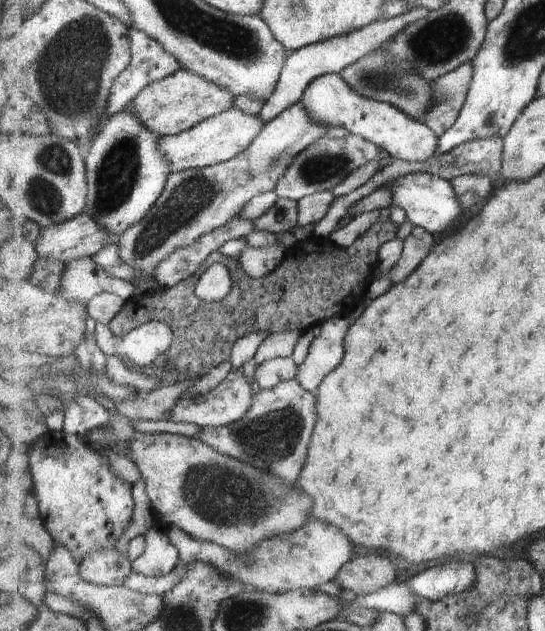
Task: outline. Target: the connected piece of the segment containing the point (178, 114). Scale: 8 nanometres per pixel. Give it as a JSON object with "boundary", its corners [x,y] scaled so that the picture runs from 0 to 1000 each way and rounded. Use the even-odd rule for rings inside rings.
{"boundary":[[[328,111],[297,127],[275,132],[239,163],[239,170],[272,206],[286,216],[323,216],[371,192],[428,171],[429,149],[343,111]]]}

